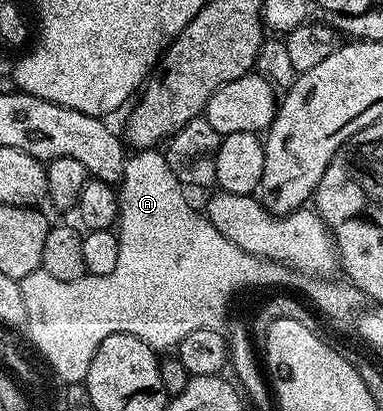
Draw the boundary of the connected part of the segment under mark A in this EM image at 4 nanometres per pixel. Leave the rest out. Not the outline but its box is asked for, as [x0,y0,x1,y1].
[20,149,293,384]

